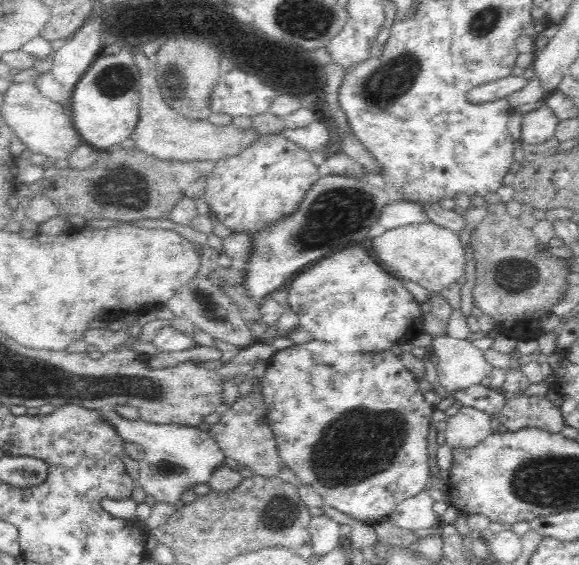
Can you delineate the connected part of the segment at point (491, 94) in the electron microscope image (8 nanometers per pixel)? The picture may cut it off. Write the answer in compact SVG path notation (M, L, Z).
M508 75L497 81L485 82L480 86L473 86L467 92L472 104L504 100L512 92L520 90L527 83L523 75Z

